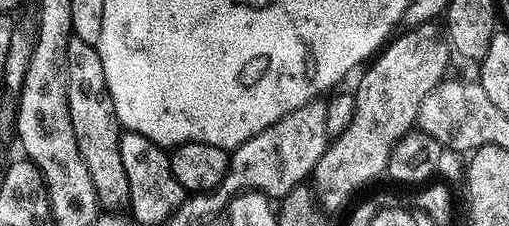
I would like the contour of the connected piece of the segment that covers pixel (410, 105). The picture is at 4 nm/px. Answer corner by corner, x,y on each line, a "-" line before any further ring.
437,23
423,24
403,33
403,36
395,35
373,57
372,63
365,69
367,72
358,80
358,88
354,92
356,110
352,114
352,122
348,122
348,130
333,137
320,162
316,162
312,187
323,209
340,207
357,188
385,173
392,146
405,132
415,127
420,102
424,102
424,98
428,98
430,91
447,75
446,67
450,64
452,49

